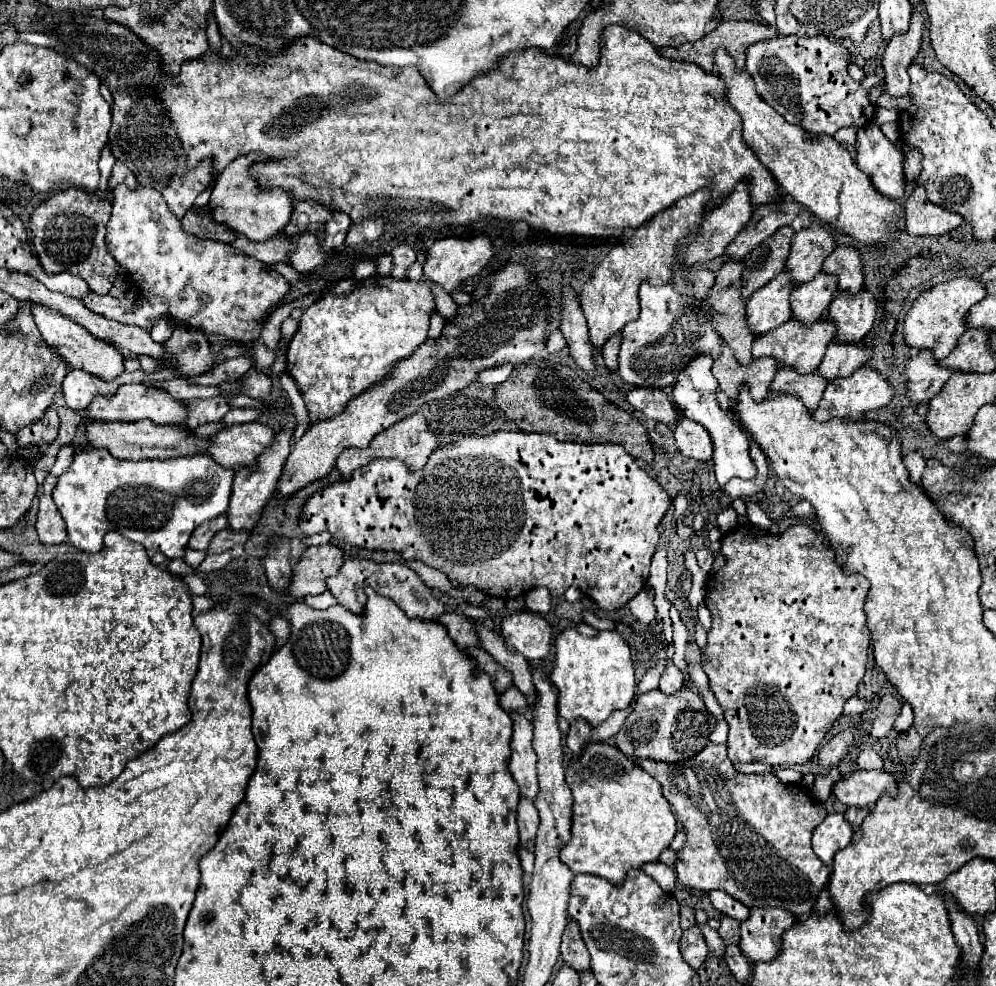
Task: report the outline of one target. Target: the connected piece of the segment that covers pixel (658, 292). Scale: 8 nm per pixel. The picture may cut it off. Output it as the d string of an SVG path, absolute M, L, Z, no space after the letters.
M641 283L639 289L641 313L637 321L631 321L623 329L623 341L619 351L619 375L633 387L665 389L675 383L677 373L699 353L717 355L721 351L721 339L713 331L711 311L707 303L695 303L691 297L683 297L671 283L653 287Z

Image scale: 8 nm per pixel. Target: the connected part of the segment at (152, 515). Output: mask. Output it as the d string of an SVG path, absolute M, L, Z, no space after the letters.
M87 447L83 451L77 451L75 457L73 457L73 463L69 465L69 469L59 477L57 481L57 487L53 489L53 501L59 505L59 513L67 525L67 535L69 535L69 543L75 545L77 549L81 551L89 551L89 553L97 553L103 549L103 537L105 533L109 531L117 531L121 533L125 539L131 539L135 543L141 543L145 551L159 551L163 553L167 559L183 559L185 557L185 549L187 549L187 543L189 543L189 537L191 533L205 521L209 519L215 519L219 515L223 515L229 507L229 495L231 495L231 485L233 485L233 475L235 471L233 469L225 469L221 467L219 463L215 463L211 459L211 455L185 455L185 457L171 457L171 459L141 459L141 461L127 461L127 459L117 459L113 457L107 449L93 449L93 447Z

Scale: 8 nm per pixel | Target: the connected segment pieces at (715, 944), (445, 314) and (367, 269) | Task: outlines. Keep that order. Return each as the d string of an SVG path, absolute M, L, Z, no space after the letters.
M701 925L701 931L703 931L703 935L705 935L705 941L707 941L707 945L709 945L709 951L715 953L717 957L723 957L723 955L725 955L725 943L723 943L723 939L719 937L719 933L717 933L715 929L711 929L709 925Z
M435 285L433 291L435 291L435 301L437 301L437 313L439 313L443 319L455 319L455 315L457 315L457 305L455 305L455 301L451 299L451 295L445 293L439 285Z
M364 258L355 265L353 275L355 275L355 279L357 279L357 281L363 281L363 279L367 279L367 277L375 275L375 264L369 260L369 258Z

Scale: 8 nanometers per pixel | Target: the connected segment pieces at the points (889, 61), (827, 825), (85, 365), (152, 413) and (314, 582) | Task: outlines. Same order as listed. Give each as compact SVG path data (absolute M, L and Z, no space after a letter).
M911 13L911 27L905 35L895 35L889 39L889 45L883 53L883 71L885 71L885 91L891 97L903 97L909 91L909 75L907 67L915 59L921 49L921 33L923 33L923 17L921 13Z
M831 813L831 815L827 815L827 817L823 819L823 823L821 823L821 825L815 829L815 833L813 833L813 851L815 851L815 855L817 855L821 861L827 861L827 865L831 865L829 861L833 861L833 857L835 857L837 851L845 849L845 847L851 843L851 837L853 837L853 829L851 829L851 825L847 823L847 819L845 819L841 813Z
M33 303L31 305L31 313L33 313L35 325L41 331L45 343L53 351L57 351L57 355L61 359L65 359L65 363L69 367L81 367L81 369L85 369L85 371L101 377L101 379L115 379L117 375L123 373L123 357L121 357L121 353L111 343L93 337L85 327L77 325L75 321L63 317L57 311L51 311L49 307L43 307L43 305Z
M141 383L135 385L123 385L117 389L117 393L113 397L95 397L91 401L91 407L87 407L85 411L85 419L119 419L119 421L139 421L139 419L149 419L151 423L159 423L159 425L169 425L169 423L179 423L185 421L187 415L187 407L181 401L175 401L169 397L169 393L159 391L159 389L151 389L145 387Z
M335 543L309 547L299 563L295 563L293 567L293 581L289 585L289 593L295 599L303 599L307 595L319 595L327 591L327 577L337 575L343 561L345 549Z

